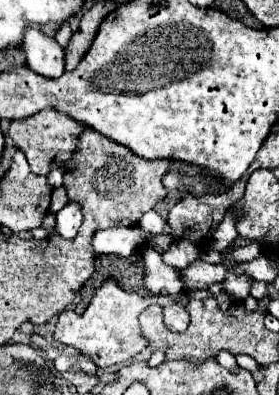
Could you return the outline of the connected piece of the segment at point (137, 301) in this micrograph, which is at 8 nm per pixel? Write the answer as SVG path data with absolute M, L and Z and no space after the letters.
M108 277L98 287L98 291L94 293L90 305L84 309L82 315L78 315L72 309L62 311L58 315L58 323L56 323L56 329L54 329L54 339L64 343L64 345L76 347L84 355L92 357L92 361L98 367L122 365L126 359L130 359L130 357L138 355L140 351L148 349L148 339L140 331L138 315L152 303L158 303L158 305L164 307L166 325L172 327L172 331L184 331L188 327L190 315L178 299L174 299L170 295L164 295L164 299L158 299L158 297L142 297L142 295L136 295L136 293L128 293L120 287L120 283L114 277Z

